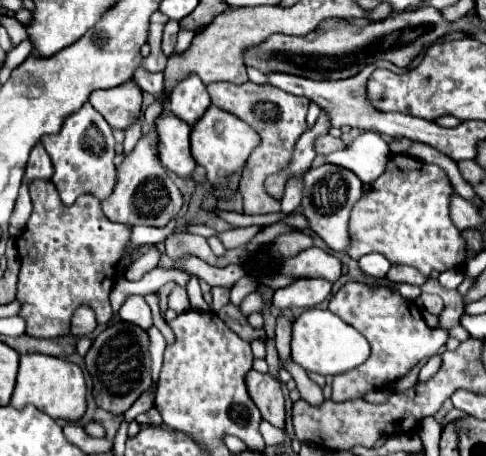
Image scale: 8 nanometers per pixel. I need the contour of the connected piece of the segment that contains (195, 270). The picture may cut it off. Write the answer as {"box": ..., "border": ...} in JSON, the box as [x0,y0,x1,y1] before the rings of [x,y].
{"box":[182,256,246,286],"border":[[[190,256],[188,260],[182,262],[182,268],[194,276],[198,276],[200,280],[204,280],[206,284],[210,286],[234,286],[246,272],[240,264],[228,264],[224,268],[218,268],[218,266],[210,266],[208,262],[196,258],[196,256]]]}

